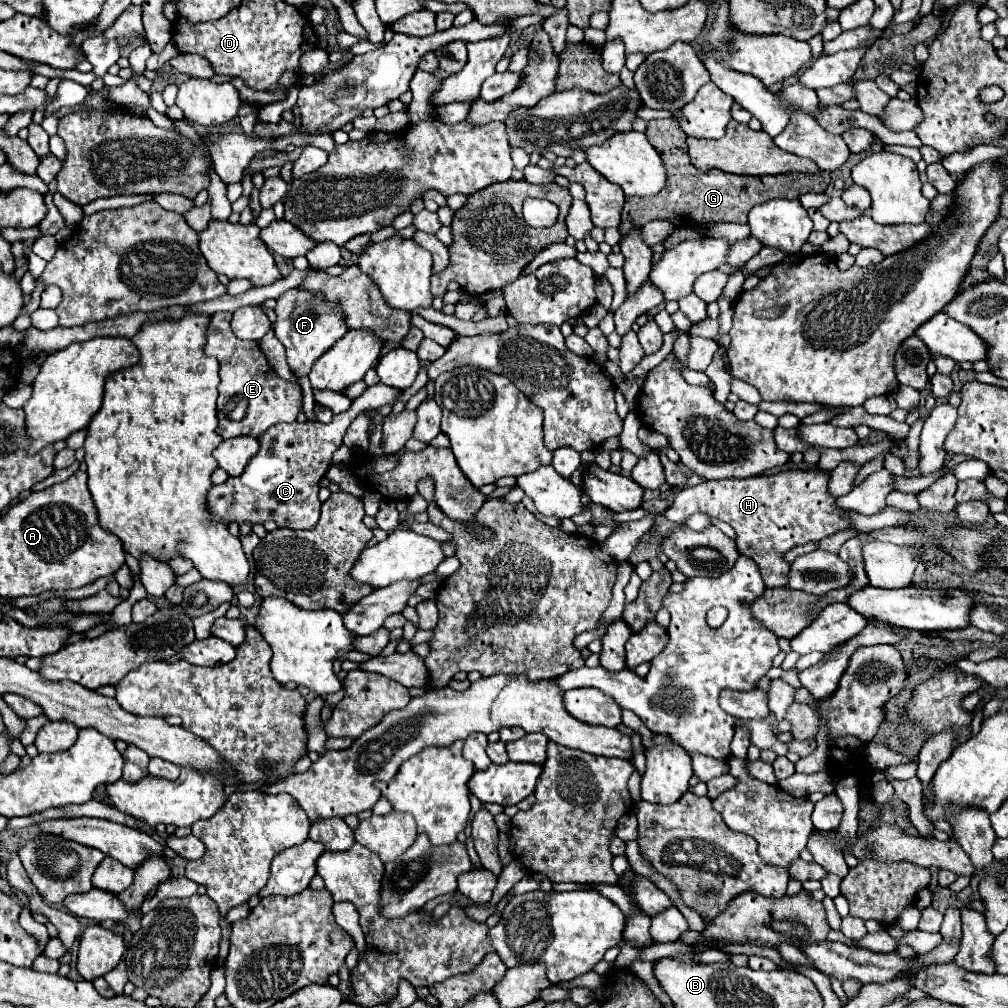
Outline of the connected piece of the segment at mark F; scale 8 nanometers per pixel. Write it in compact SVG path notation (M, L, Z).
M293 288L285 292L283 296L279 296L277 306L275 306L277 324L273 332L287 350L287 360L289 360L291 370L299 374L309 374L313 364L347 332L343 308L337 302L321 300L317 296L323 296L323 294L315 294L309 290L303 292L301 288Z

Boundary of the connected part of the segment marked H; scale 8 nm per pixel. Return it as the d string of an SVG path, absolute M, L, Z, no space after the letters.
M821 468L813 470L785 470L777 474L761 474L761 476L751 476L751 478L725 478L725 480L705 480L697 486L683 488L673 504L663 512L663 516L675 524L683 524L691 514L703 512L707 516L721 518L735 530L735 542L737 550L743 556L749 556L757 562L763 582L767 588L777 588L777 586L787 586L787 576L789 576L789 562L785 560L785 552L797 544L805 542L819 542L835 532L841 532L849 528L849 520L845 518L843 508L835 504L835 498L829 494L829 472Z

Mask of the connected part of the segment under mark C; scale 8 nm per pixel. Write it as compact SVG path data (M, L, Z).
M375 384L369 386L347 412L333 418L329 424L321 422L293 422L293 424L275 424L259 438L259 452L253 456L249 466L239 478L229 478L221 486L213 486L207 494L209 510L217 520L229 522L251 522L251 524L263 524L265 520L277 522L281 528L291 530L309 530L317 524L321 502L317 498L319 492L319 480L325 476L333 450L337 450L343 442L343 436L353 422L353 418L365 410L365 408L377 408L377 406L393 406L397 398L401 396L401 390Z

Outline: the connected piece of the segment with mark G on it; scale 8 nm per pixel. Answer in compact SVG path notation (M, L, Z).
M675 118L667 120L651 120L647 124L647 138L653 144L653 148L663 158L663 164L667 168L667 184L665 188L651 198L635 198L629 196L623 206L623 218L621 218L621 234L629 230L633 224L643 226L651 220L673 220L677 226L689 226L697 228L701 224L711 222L737 222L745 224L747 214L753 206L773 200L773 198L789 198L795 200L807 192L819 194L827 188L827 172L787 172L777 176L737 176L727 172L697 172L689 160L689 154L685 152L685 132L679 128L679 122Z

